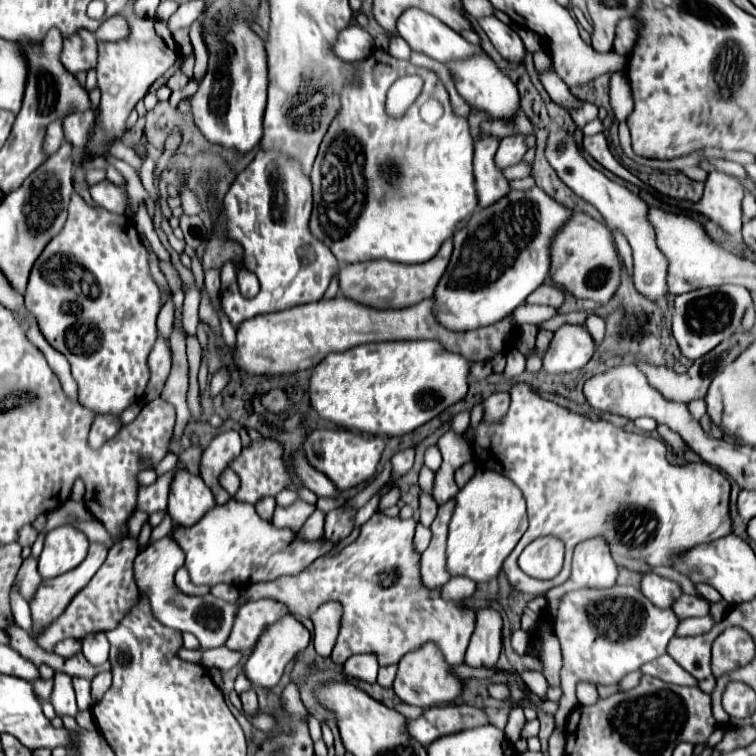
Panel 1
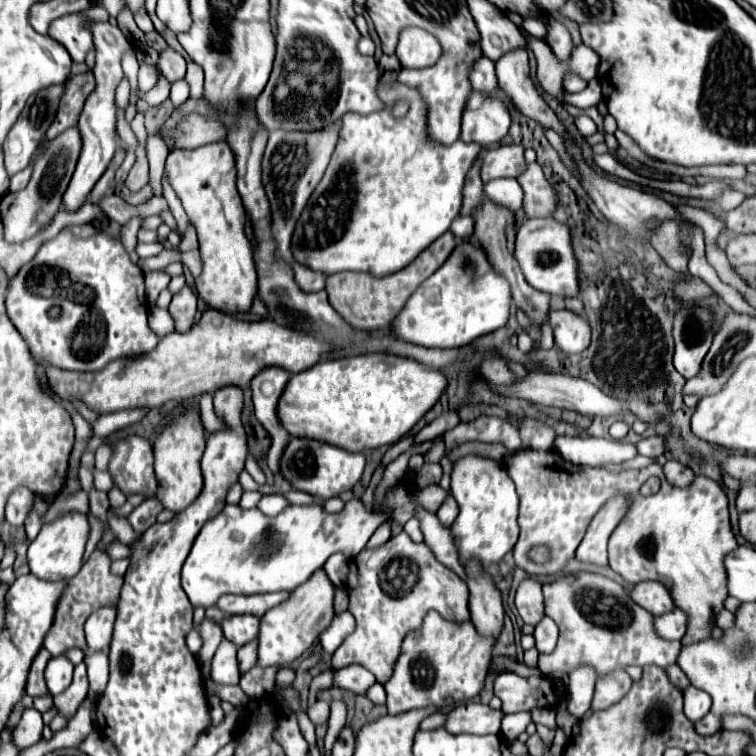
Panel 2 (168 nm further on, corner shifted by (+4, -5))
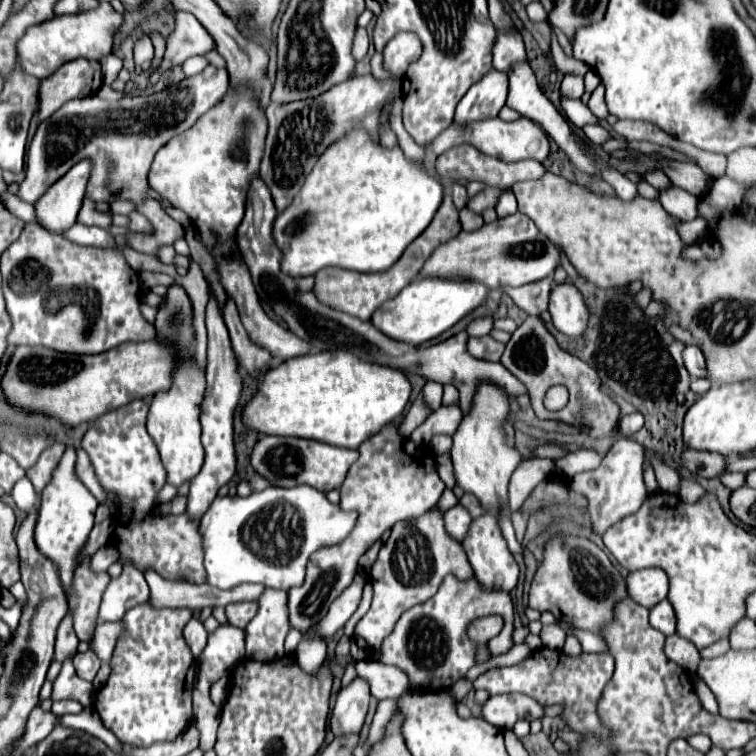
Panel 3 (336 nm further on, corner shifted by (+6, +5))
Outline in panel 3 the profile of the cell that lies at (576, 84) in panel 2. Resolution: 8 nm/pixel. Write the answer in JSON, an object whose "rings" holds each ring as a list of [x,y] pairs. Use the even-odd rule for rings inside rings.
{"rings":[[[565,75],[563,83],[561,83],[561,93],[563,93],[563,97],[569,97],[569,99],[581,99],[581,95],[583,95],[583,77]]]}

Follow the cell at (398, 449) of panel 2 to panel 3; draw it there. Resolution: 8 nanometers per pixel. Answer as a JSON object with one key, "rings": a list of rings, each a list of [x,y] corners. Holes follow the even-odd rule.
{"rings":[[[427,381],[423,385],[423,395],[425,395],[425,401],[427,405],[435,411],[441,407],[441,395],[443,395],[443,385],[441,383],[433,383],[433,381]]]}

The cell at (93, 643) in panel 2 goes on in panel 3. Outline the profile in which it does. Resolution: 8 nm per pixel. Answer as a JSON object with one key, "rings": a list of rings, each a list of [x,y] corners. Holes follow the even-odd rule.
{"rings":[[[125,565],[121,577],[111,579],[103,593],[103,601],[99,607],[99,621],[121,621],[125,609],[129,605],[141,605],[141,601],[149,599],[149,585],[139,569],[133,565]]]}

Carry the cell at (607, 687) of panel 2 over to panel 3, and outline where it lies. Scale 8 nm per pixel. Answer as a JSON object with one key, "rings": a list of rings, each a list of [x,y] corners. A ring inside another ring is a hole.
{"rings":[[[535,649],[517,665],[489,669],[473,681],[475,689],[485,689],[491,697],[501,693],[525,693],[537,699],[541,705],[561,705],[561,717],[565,725],[579,735],[593,735],[597,741],[609,741],[609,729],[601,725],[597,717],[597,701],[605,685],[613,675],[615,661],[609,653],[581,653],[579,657],[563,655],[557,649]]]}

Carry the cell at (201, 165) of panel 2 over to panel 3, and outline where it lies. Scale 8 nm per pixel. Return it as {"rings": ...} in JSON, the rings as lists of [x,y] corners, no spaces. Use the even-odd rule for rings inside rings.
{"rings":[[[231,85],[229,93],[225,93],[225,97],[209,109],[209,113],[203,113],[191,129],[169,139],[157,151],[149,171],[149,183],[159,195],[167,197],[173,207],[191,217],[191,223],[201,233],[205,247],[217,259],[221,283],[227,295],[235,299],[241,321],[249,337],[253,337],[253,343],[263,345],[263,349],[269,349],[273,357],[285,361],[289,357],[309,353],[309,343],[285,331],[265,315],[247,265],[235,257],[235,231],[245,213],[245,189],[249,189],[249,177],[259,171],[265,135],[265,109],[257,109],[249,93],[237,93]]]}

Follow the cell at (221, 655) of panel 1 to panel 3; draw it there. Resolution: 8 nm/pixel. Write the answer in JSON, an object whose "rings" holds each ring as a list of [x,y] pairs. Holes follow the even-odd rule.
{"rings":[[[263,591],[257,615],[245,627],[249,659],[275,661],[285,653],[283,641],[291,629],[289,609],[285,609],[285,597],[285,591]]]}

